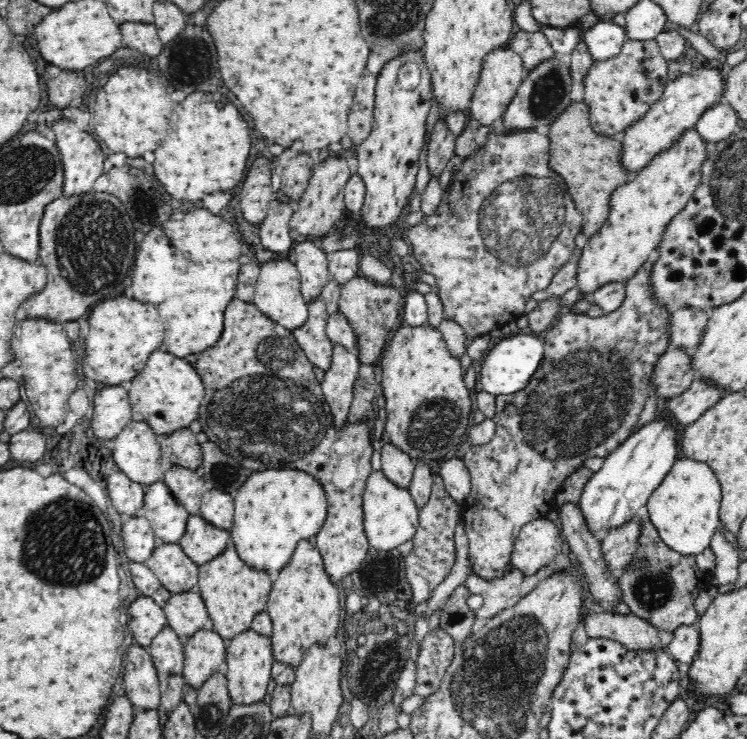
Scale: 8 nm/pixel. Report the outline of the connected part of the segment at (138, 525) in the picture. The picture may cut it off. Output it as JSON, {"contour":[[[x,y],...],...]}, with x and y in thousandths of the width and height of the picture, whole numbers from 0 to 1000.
{"contour":[[[177,700],[163,710],[162,725],[166,733],[166,746],[174,758],[193,762],[203,748],[206,736],[206,716],[201,705],[193,700]]]}

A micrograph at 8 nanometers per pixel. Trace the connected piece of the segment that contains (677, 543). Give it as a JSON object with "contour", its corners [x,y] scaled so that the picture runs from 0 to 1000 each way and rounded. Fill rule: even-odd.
{"contour":[[[910,617],[892,641],[884,658],[876,662],[863,685],[865,696],[881,724],[897,743],[916,751],[937,750],[950,739],[952,728],[961,719],[964,709],[964,679],[967,679],[967,659],[959,640],[944,625]]]}

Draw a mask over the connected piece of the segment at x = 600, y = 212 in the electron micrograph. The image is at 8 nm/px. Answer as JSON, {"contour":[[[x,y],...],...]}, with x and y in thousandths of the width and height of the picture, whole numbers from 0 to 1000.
{"contour":[[[782,137],[766,138],[763,143],[743,161],[743,165],[735,173],[736,176],[734,176],[732,183],[736,192],[734,230],[747,234],[747,237],[752,240],[752,244],[758,245],[760,261],[763,261],[772,284],[780,294],[778,314],[790,322],[806,309],[814,296],[817,288],[817,265],[819,265],[819,260],[822,260],[827,252],[849,244],[851,234],[843,234],[843,231],[833,223],[833,192],[827,192],[827,189],[822,189],[822,187],[814,183],[805,183],[795,179],[795,175],[793,175],[790,169],[790,152]]]}

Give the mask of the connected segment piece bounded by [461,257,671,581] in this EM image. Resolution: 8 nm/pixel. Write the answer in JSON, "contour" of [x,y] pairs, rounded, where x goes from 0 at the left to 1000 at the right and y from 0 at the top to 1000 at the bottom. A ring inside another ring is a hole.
{"contour":[[[874,348],[854,364],[854,368],[838,379],[838,398],[835,409],[833,409],[827,419],[809,425],[799,430],[791,430],[782,424],[758,424],[750,425],[742,438],[739,438],[730,449],[724,452],[728,461],[730,482],[726,484],[726,491],[720,495],[719,502],[710,510],[708,518],[692,532],[681,533],[681,536],[672,536],[672,539],[663,539],[664,551],[660,568],[663,571],[663,589],[651,601],[632,602],[631,606],[621,614],[620,624],[624,633],[628,636],[631,644],[631,664],[629,668],[618,679],[620,693],[618,704],[621,705],[621,714],[627,725],[628,740],[627,758],[632,763],[633,774],[648,786],[661,786],[676,779],[676,775],[684,769],[684,752],[688,747],[688,733],[696,723],[697,713],[707,706],[718,702],[731,702],[734,696],[743,685],[744,668],[750,666],[755,650],[775,633],[779,633],[779,625],[786,620],[811,620],[822,608],[827,606],[845,587],[846,582],[854,574],[854,563],[865,547],[865,539],[873,528],[873,509],[876,506],[876,495],[885,487],[886,479],[897,471],[897,459],[894,459],[894,430],[898,422],[894,415],[881,413],[873,386],[870,386],[870,371],[873,371],[873,360],[876,360]],[[677,547],[685,547],[692,552],[692,559],[688,562],[677,562],[675,552]]]}

